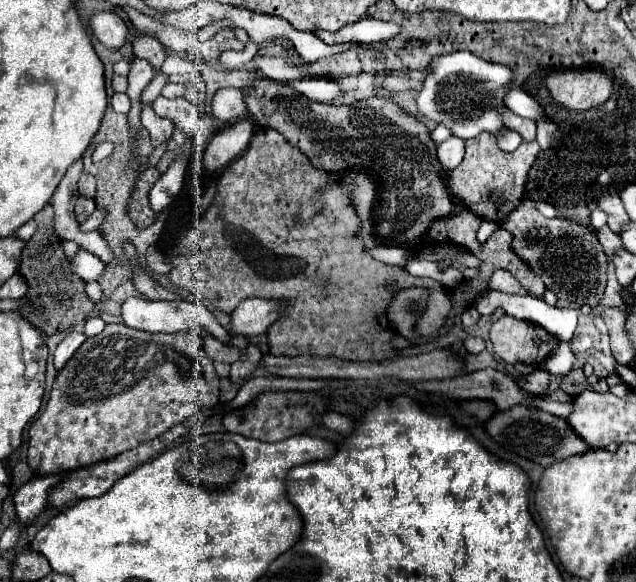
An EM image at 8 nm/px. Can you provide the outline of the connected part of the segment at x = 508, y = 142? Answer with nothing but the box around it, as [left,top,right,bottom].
[496,128,520,150]

